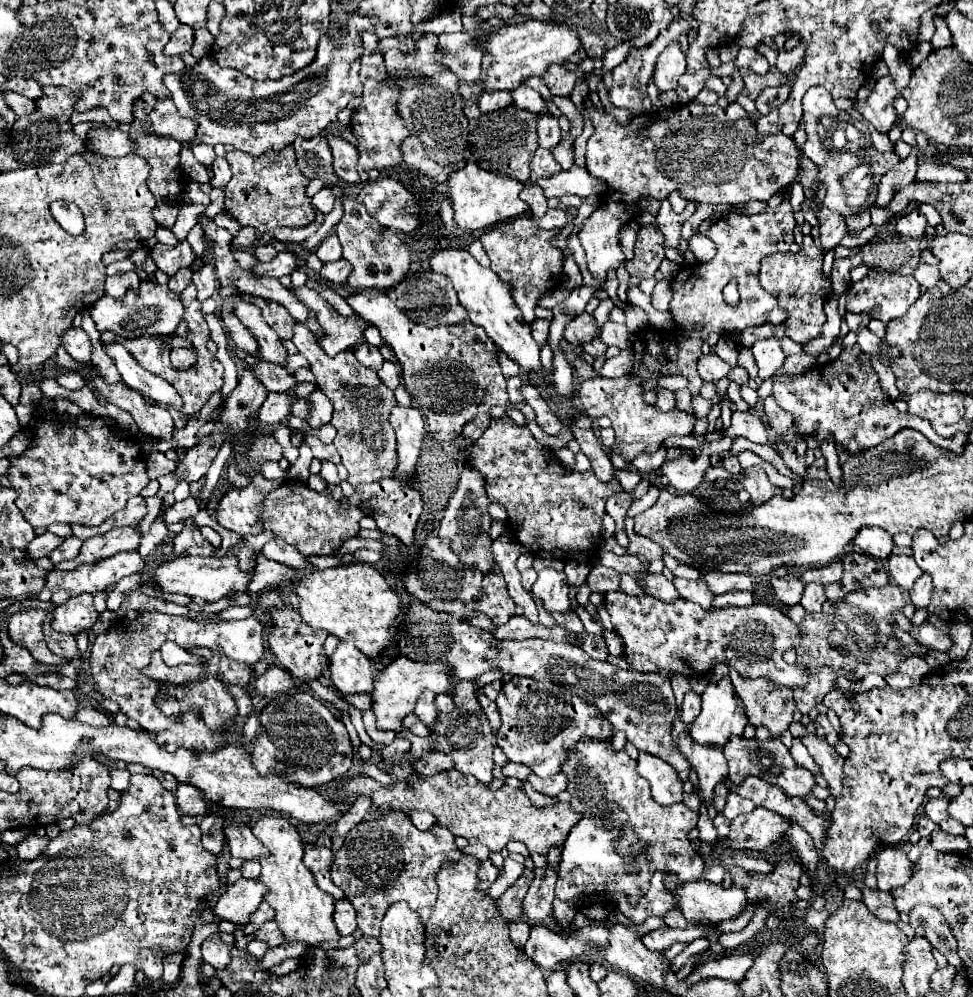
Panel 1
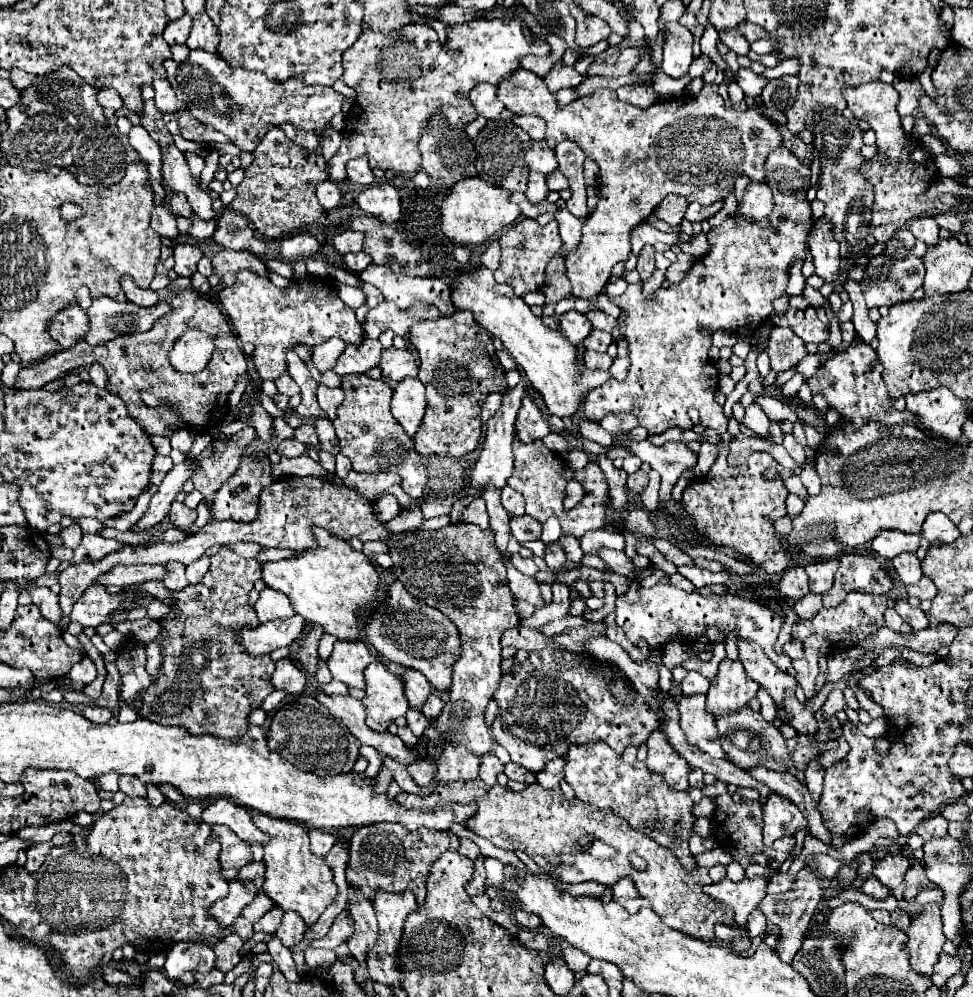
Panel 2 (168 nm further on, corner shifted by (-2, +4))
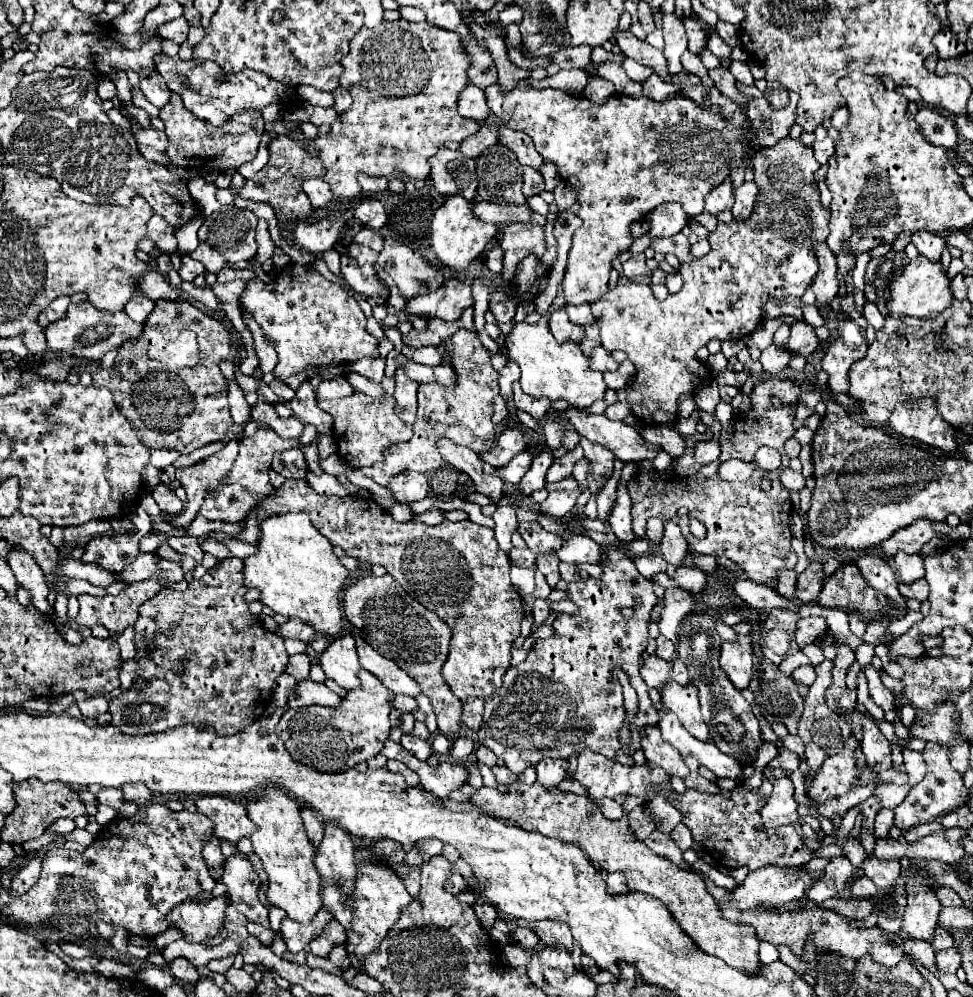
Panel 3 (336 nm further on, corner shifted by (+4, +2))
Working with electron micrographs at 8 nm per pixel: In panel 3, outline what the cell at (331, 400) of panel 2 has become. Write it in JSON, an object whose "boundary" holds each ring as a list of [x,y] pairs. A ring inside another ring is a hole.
{"boundary":[[[332,377],[328,381],[322,381],[318,387],[318,401],[328,401],[328,399],[342,399],[346,395],[356,393],[356,389],[348,383],[346,377]]]}

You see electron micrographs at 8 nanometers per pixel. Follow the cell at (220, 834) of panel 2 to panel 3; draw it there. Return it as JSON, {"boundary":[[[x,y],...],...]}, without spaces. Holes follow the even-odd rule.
{"boundary":[[[240,853],[226,859],[222,883],[228,887],[228,899],[230,903],[248,919],[254,923],[260,923],[264,927],[270,927],[268,921],[268,909],[258,899],[260,879],[250,865],[246,857]]]}

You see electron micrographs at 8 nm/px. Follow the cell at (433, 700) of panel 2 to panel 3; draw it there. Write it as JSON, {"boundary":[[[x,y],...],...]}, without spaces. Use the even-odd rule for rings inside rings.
{"boundary":[[[396,695],[394,699],[392,699],[392,709],[398,709],[398,711],[414,711],[418,705],[416,705],[416,701],[412,699],[412,697],[404,697],[404,695]]]}

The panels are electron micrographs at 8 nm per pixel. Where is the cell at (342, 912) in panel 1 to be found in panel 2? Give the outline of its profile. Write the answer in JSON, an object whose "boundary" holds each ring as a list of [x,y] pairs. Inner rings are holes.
{"boundary":[[[342,911],[342,913],[334,919],[334,923],[332,923],[332,927],[328,929],[326,937],[316,939],[316,941],[312,941],[310,945],[312,945],[312,947],[320,947],[320,949],[334,949],[334,947],[338,947],[340,943],[344,943],[344,941],[350,937],[350,933],[354,933],[354,921],[350,921],[350,917],[346,917],[346,911]]]}

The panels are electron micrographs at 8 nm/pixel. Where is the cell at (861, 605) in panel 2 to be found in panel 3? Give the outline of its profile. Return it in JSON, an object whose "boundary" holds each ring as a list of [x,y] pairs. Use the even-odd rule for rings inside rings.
{"boundary":[[[806,617],[798,621],[796,627],[796,643],[802,649],[808,643],[814,643],[824,631],[826,631],[826,619],[824,617]]]}

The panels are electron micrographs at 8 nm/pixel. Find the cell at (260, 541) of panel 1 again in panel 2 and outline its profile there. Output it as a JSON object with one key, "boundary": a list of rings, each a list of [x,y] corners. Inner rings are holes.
{"boundary":[[[220,547],[216,555],[210,557],[210,569],[200,583],[188,585],[182,591],[172,591],[176,603],[176,613],[162,617],[162,633],[158,635],[158,645],[162,649],[162,669],[152,683],[152,687],[142,693],[142,717],[160,725],[176,725],[190,729],[194,735],[212,735],[222,739],[234,739],[248,731],[248,713],[262,705],[264,697],[274,691],[270,685],[270,675],[274,673],[274,661],[264,657],[248,657],[244,649],[236,643],[236,633],[240,627],[256,627],[260,621],[254,607],[248,605],[248,593],[254,581],[260,579],[262,567],[256,559],[244,559],[228,547]]]}

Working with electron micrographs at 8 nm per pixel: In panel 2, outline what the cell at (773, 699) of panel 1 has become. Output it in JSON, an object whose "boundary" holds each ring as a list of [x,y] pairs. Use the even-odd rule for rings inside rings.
{"boundary":[[[738,643],[740,661],[746,669],[746,675],[754,679],[772,699],[776,709],[784,709],[784,693],[796,691],[798,683],[794,677],[782,673],[776,669],[776,665],[764,655],[764,651],[758,645],[752,643]]]}

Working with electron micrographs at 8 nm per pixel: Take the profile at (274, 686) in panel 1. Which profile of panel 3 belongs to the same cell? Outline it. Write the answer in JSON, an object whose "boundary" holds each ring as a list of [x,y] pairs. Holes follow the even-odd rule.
{"boundary":[[[300,653],[300,655],[292,655],[290,657],[290,665],[288,665],[288,673],[292,673],[298,681],[300,679],[306,679],[308,673],[310,673],[310,657],[306,653]]]}

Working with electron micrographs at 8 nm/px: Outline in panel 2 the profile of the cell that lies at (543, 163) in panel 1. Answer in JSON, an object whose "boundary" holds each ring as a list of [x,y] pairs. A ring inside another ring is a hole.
{"boundary":[[[532,141],[530,143],[530,149],[526,151],[526,163],[528,163],[530,171],[538,171],[538,173],[544,173],[544,175],[558,169],[556,155],[546,145],[546,141]]]}

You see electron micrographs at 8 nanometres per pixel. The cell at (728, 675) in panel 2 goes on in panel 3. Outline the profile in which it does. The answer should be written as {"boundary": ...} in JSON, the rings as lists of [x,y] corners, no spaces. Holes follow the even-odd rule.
{"boundary":[[[738,635],[734,641],[724,641],[722,655],[720,655],[720,667],[726,671],[728,679],[734,683],[736,689],[748,687],[754,675],[752,637]]]}

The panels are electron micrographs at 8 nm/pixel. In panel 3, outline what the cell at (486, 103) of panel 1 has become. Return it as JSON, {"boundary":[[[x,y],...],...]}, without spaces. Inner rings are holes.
{"boundary":[[[474,85],[464,87],[464,91],[460,93],[460,99],[458,99],[458,111],[464,119],[474,119],[474,121],[486,119],[490,115],[490,111],[486,105],[484,91]]]}

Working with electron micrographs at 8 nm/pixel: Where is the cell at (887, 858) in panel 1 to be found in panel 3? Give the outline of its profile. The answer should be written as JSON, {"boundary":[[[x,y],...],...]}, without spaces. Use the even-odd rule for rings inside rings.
{"boundary":[[[868,857],[864,861],[864,875],[868,879],[872,879],[876,883],[878,889],[888,889],[892,887],[898,877],[900,877],[900,861],[898,859],[890,859],[890,861],[884,861],[884,859],[876,859],[876,857]]]}

